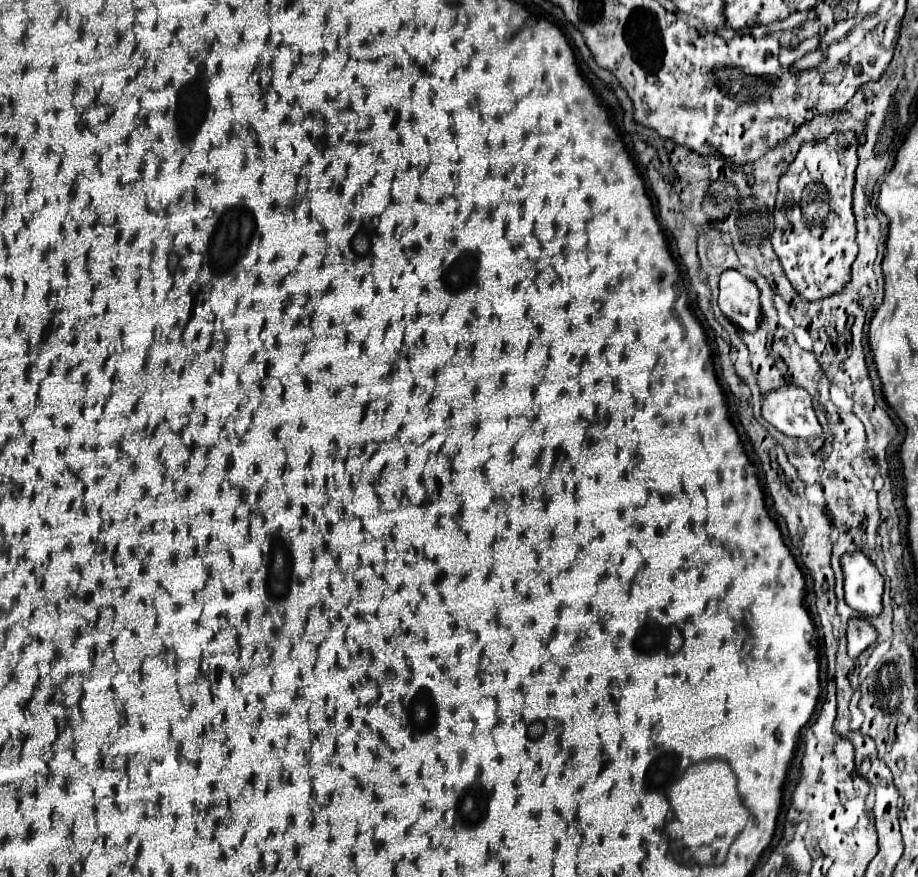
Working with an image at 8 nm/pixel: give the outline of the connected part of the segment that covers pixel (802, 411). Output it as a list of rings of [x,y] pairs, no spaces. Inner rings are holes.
[[[780,386],[762,398],[762,416],[782,434],[814,438],[822,432],[812,408],[810,394],[800,386]]]

